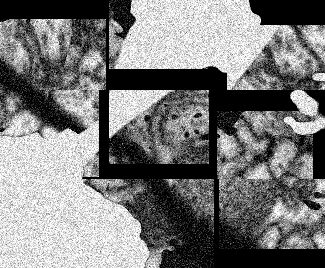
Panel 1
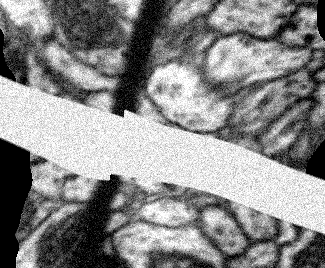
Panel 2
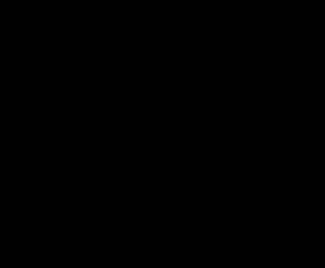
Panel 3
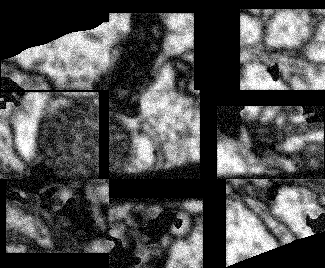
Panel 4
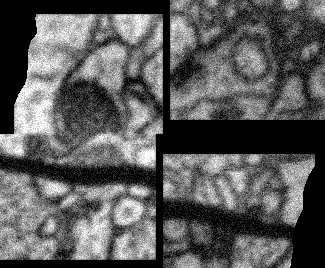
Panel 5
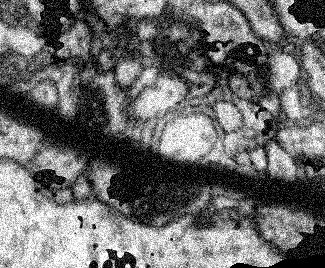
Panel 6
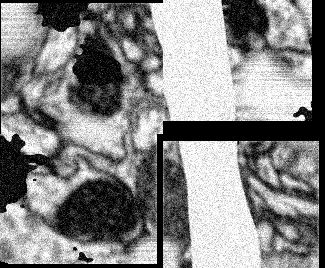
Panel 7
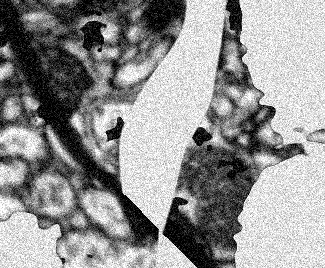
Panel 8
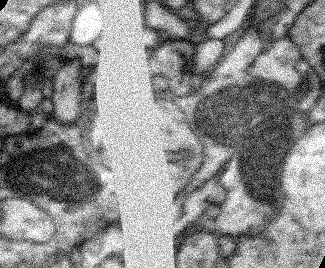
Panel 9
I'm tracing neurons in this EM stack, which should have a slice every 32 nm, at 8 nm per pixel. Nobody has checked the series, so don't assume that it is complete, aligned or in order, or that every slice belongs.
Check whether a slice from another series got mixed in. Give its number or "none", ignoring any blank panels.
2

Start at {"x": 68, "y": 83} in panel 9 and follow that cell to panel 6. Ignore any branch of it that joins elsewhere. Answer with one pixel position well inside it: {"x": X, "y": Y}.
{"x": 168, "y": 93}

